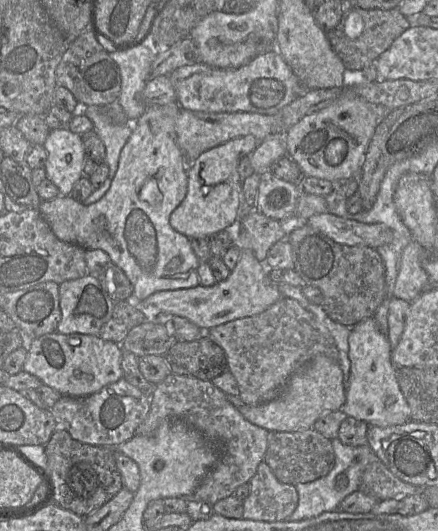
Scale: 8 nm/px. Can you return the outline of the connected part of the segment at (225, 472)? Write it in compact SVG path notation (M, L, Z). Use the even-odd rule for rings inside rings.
M168 375L155 385L150 396L150 410L136 428L135 435L149 436L165 421L181 421L194 430L216 452L216 462L188 501L215 504L234 494L235 490L249 483L258 465L264 461L271 432L247 421L227 395L212 384L186 375Z

